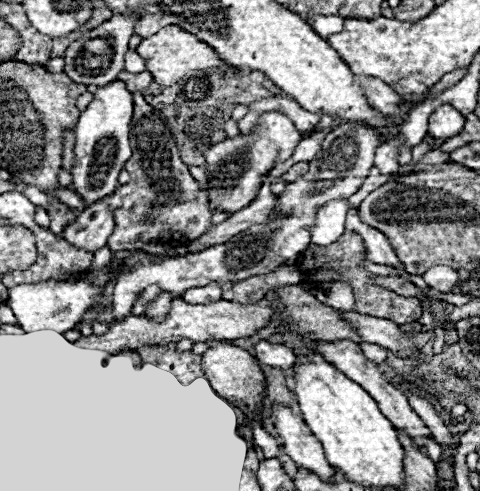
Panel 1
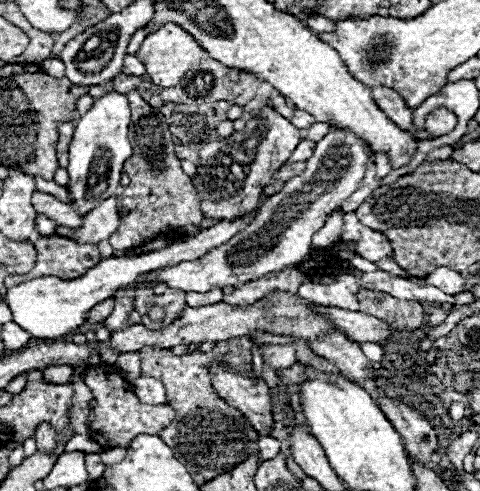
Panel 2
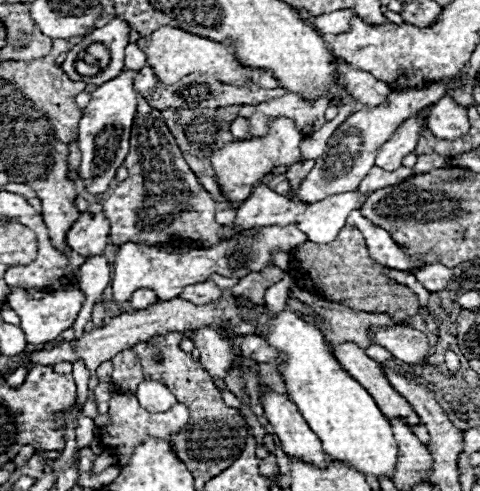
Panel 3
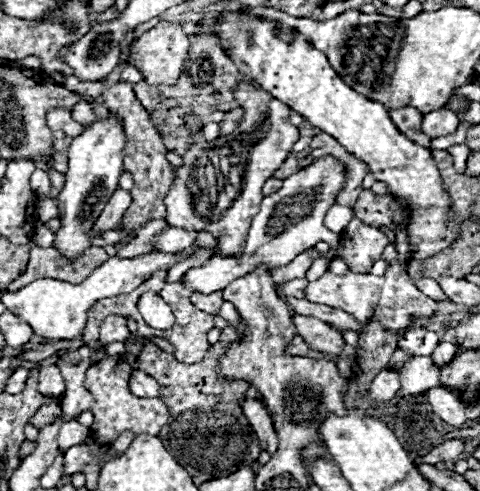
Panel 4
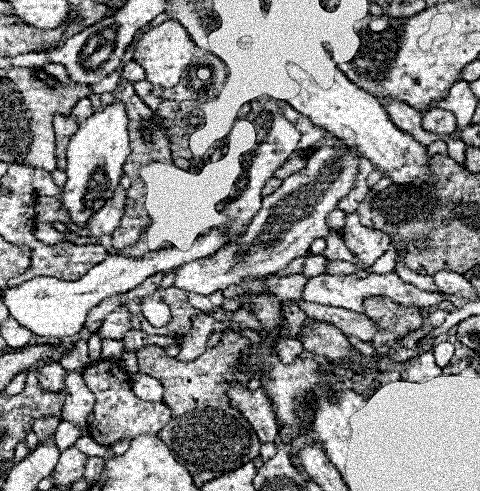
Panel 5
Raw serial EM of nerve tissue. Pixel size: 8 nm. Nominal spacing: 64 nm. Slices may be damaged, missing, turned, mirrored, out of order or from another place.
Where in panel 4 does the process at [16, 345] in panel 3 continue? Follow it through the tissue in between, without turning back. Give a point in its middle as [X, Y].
[17, 335]

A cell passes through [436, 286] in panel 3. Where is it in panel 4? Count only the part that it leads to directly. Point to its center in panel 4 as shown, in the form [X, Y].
[464, 293]

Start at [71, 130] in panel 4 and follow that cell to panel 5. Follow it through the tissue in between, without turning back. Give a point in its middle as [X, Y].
[65, 127]

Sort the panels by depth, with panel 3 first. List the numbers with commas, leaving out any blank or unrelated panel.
3, 1, 2, 5, 4

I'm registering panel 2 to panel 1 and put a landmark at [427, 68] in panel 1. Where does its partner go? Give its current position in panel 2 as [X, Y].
[427, 68]

